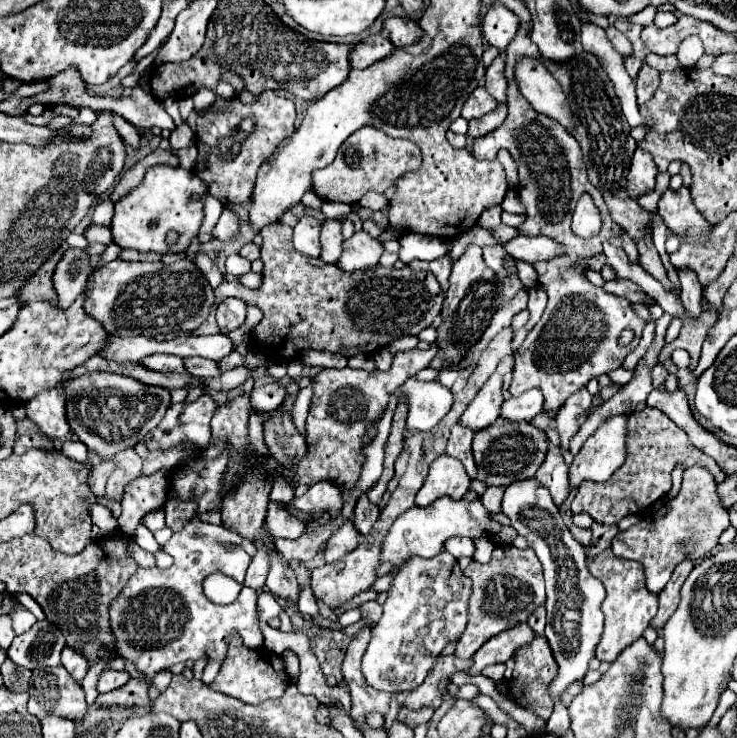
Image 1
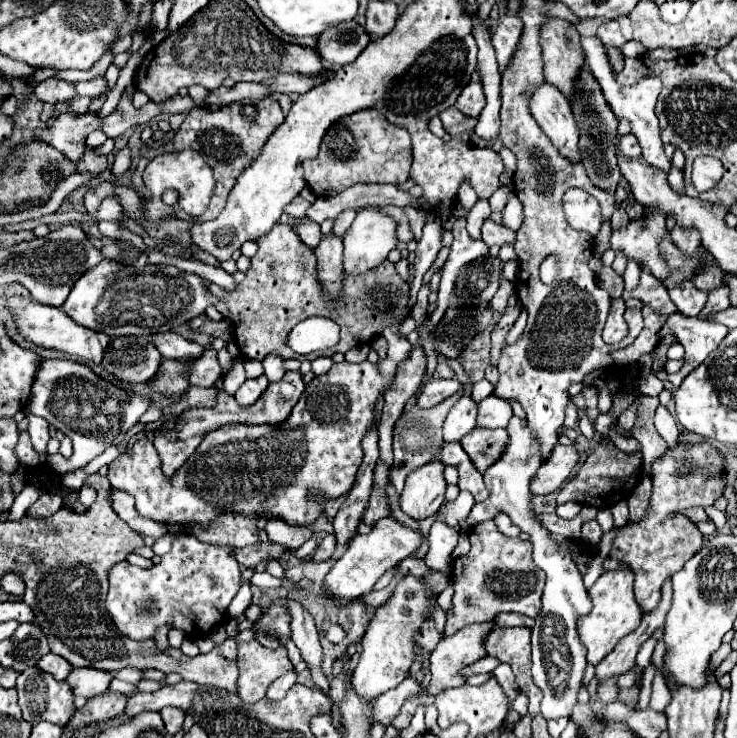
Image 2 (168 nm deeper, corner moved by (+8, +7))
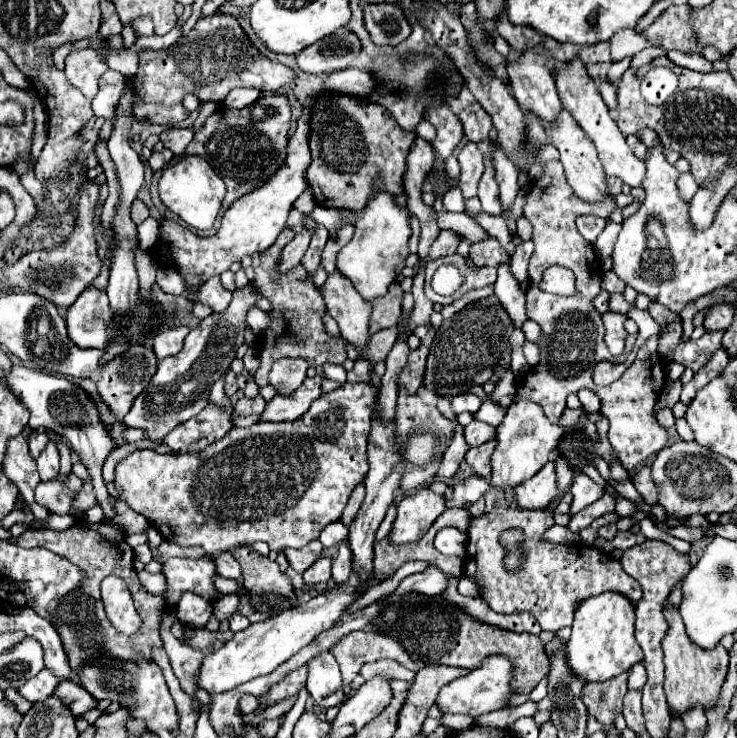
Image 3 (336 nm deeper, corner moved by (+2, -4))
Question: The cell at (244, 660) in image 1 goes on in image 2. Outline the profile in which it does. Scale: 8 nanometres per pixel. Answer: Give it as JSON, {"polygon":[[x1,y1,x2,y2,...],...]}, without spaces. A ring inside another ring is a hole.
{"polygon":[[257,640,237,644,237,666,237,694,247,704,255,704,265,698,271,682,293,668,285,648,269,650,257,644]]}

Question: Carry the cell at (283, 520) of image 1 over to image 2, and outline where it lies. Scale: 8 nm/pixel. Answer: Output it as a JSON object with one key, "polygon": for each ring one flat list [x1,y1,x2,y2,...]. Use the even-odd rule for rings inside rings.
{"polygon":[[269,518,265,532,271,542,283,544,289,550,297,550,303,542,307,542,313,536,313,532,307,526,291,526,281,518]]}

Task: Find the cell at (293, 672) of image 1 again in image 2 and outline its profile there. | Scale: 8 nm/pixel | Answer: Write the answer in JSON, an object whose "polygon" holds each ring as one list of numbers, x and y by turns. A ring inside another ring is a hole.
{"polygon":[[295,670,287,672,285,676,281,676,277,682,273,682,273,684,269,686,267,698,269,698,269,700,281,700,295,682,297,682,297,672,295,672]]}

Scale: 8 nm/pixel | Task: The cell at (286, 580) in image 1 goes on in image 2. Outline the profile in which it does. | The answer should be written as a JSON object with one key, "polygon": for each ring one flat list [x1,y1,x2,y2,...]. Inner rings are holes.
{"polygon":[[287,598,287,610,291,616,291,638,297,644,297,648,301,650,303,660,309,664,309,670,313,676,313,686,319,688,321,692,329,694,329,690,331,690,329,682,319,668,323,654,321,654,321,644,317,640,315,622,313,622,311,614,293,598]]}

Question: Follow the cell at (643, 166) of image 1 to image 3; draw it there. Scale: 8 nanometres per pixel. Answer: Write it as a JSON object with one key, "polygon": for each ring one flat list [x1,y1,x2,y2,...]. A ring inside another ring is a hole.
{"polygon":[[627,135,627,145,631,147,631,151,633,151,639,159,643,159,643,157,645,157,647,147,643,145,643,141,641,141,637,135]]}

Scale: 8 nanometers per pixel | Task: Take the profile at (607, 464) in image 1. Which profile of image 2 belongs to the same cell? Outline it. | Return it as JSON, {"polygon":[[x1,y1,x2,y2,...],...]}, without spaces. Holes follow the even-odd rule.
{"polygon":[[577,442,569,446,557,444,551,460,547,460,547,464,537,470,537,476,533,480,533,494,551,494,559,490,561,484,567,482,581,466,579,454,581,452,577,450]]}

